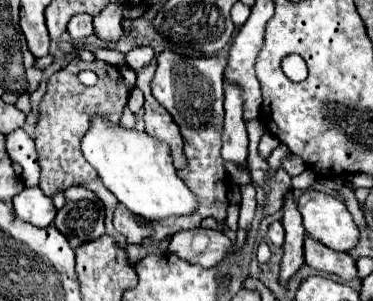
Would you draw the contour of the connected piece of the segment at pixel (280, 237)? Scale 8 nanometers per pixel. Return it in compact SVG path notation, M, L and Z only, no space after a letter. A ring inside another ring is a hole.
M274 221L274 223L268 227L268 237L270 237L270 241L272 241L274 245L282 247L282 243L284 243L284 227L282 227L280 221Z

